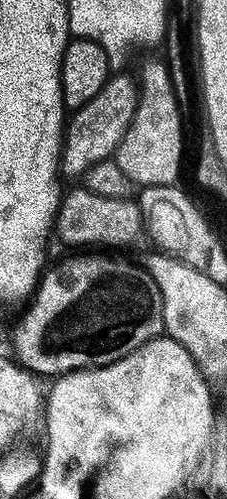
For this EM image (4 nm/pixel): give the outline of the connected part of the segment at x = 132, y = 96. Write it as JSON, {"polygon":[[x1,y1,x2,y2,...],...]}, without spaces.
{"polygon":[[109,75,108,81,86,102,86,106,75,109,67,117,64,130,64,149,60,151,60,171,66,177,83,177,98,162,115,157,116,147,122,142,134,110,138,106,140,90,135,79,128,76]]}

